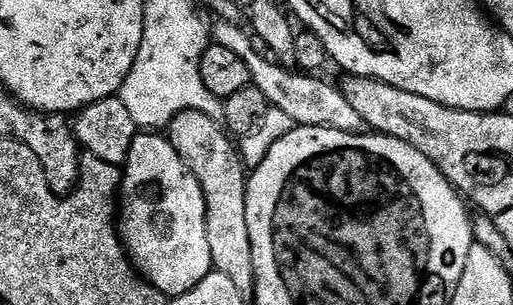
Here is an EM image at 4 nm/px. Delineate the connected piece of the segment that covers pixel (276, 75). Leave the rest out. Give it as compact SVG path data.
M219 20L217 24L218 26L215 24L212 29L213 44L228 47L228 51L236 51L236 55L244 59L253 88L263 93L270 106L275 110L279 109L288 120L294 121L290 123L295 126L328 127L349 133L360 133L366 129L364 119L360 119L360 114L348 104L348 99L344 99L337 84L329 85L328 82L321 81L318 75L295 71L281 63L275 63L266 53L258 53L250 42L251 34L245 28L242 30L241 24L224 20Z

